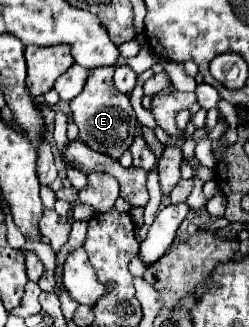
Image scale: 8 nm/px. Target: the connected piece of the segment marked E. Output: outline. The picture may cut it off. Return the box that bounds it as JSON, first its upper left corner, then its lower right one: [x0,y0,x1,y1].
[71,66,139,158]

